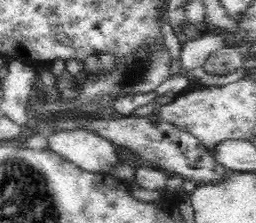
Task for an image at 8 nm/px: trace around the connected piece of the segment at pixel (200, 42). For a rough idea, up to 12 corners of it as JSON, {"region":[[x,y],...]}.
{"region":[[218,35],[186,41],[180,51],[186,73],[203,66],[231,41]]}

